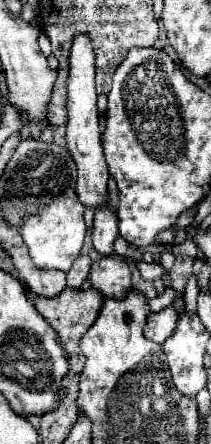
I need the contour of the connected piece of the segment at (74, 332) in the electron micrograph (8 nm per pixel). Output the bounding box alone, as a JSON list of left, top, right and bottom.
[35,287,103,375]

